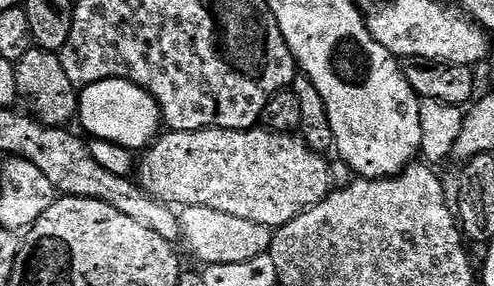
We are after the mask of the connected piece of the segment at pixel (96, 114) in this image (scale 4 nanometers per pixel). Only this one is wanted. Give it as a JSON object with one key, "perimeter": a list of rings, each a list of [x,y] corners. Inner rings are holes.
{"perimeter":[[[114,77],[101,83],[82,86],[81,92],[79,93],[77,121],[78,124],[83,124],[84,131],[82,130],[82,132],[84,134],[96,137],[102,141],[107,141],[111,145],[120,145],[132,151],[146,150],[147,146],[155,140],[161,129],[159,104],[140,85],[134,85],[132,81],[122,77]]]}

